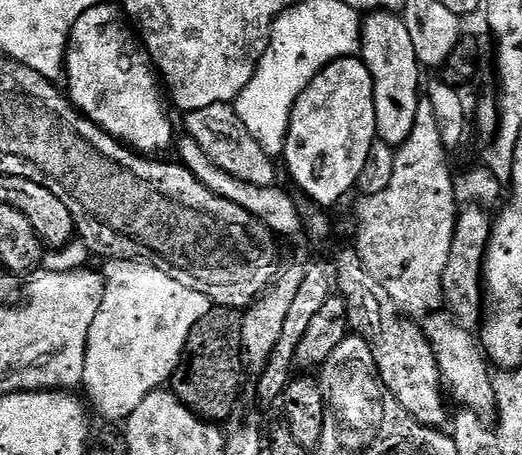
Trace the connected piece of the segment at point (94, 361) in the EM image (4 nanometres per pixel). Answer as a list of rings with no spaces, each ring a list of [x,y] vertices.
[[[108,259],[103,266],[101,306],[97,306],[93,326],[89,326],[82,387],[87,388],[87,396],[92,404],[90,407],[99,411],[101,419],[125,422],[150,392],[160,391],[175,375],[193,326],[197,326],[197,322],[205,318],[213,305],[205,295],[181,286],[157,266],[140,259]]]

